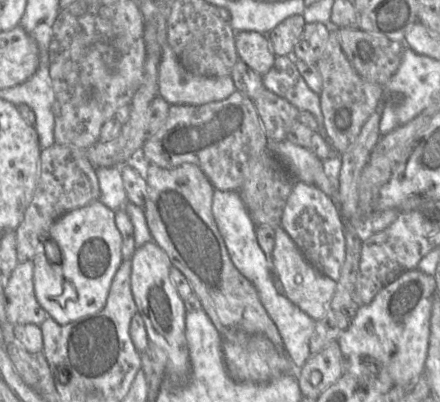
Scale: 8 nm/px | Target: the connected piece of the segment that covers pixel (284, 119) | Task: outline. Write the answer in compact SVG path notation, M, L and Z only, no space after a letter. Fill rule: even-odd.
M267 88L252 99L269 141L285 140L291 127L299 121L300 110L287 99Z

